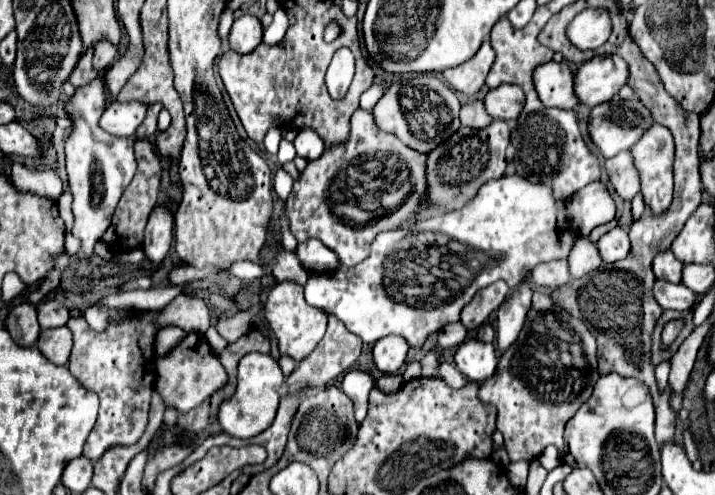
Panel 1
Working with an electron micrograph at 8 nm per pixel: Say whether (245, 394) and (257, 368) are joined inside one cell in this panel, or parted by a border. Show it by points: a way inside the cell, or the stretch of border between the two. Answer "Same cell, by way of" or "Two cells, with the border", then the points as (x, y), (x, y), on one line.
Same cell, by way of (250, 381)

